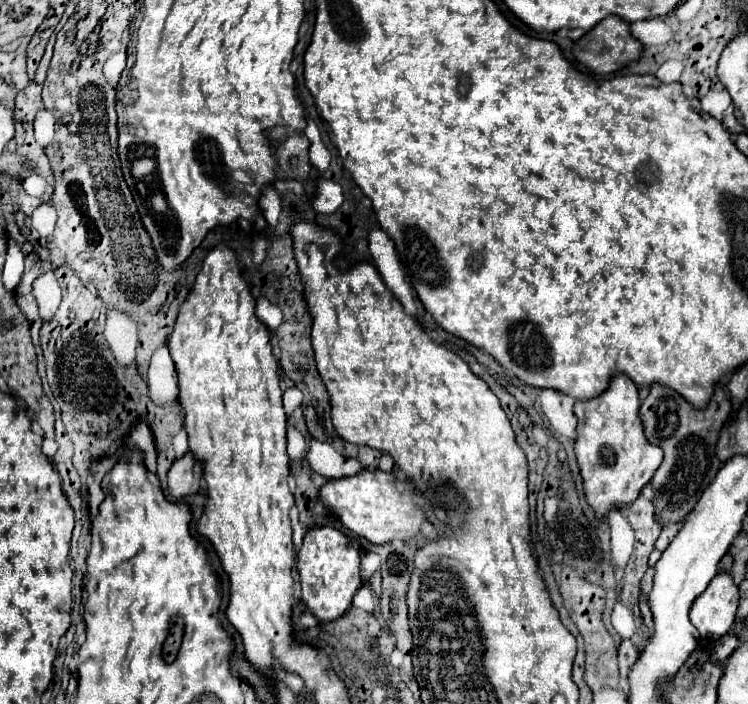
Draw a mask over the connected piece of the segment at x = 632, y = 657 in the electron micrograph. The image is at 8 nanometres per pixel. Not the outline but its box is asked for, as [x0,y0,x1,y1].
[617,640,639,680]

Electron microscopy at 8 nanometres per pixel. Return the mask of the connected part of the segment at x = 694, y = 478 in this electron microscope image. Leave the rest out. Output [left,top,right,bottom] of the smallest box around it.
[639,386,731,526]

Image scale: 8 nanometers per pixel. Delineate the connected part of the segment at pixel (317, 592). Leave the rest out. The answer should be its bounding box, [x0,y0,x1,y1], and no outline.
[297,526,363,620]

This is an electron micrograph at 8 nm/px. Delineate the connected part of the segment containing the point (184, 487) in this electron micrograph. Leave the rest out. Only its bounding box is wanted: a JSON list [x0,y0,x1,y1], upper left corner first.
[167,454,203,500]

